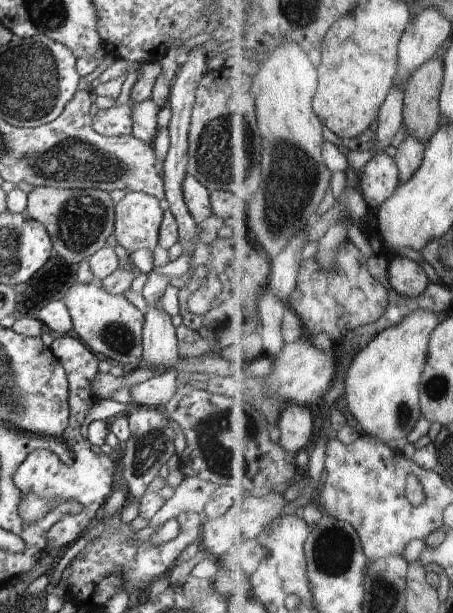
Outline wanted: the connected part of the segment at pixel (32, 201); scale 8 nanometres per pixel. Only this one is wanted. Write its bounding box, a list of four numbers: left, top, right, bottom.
[25,186,114,265]

